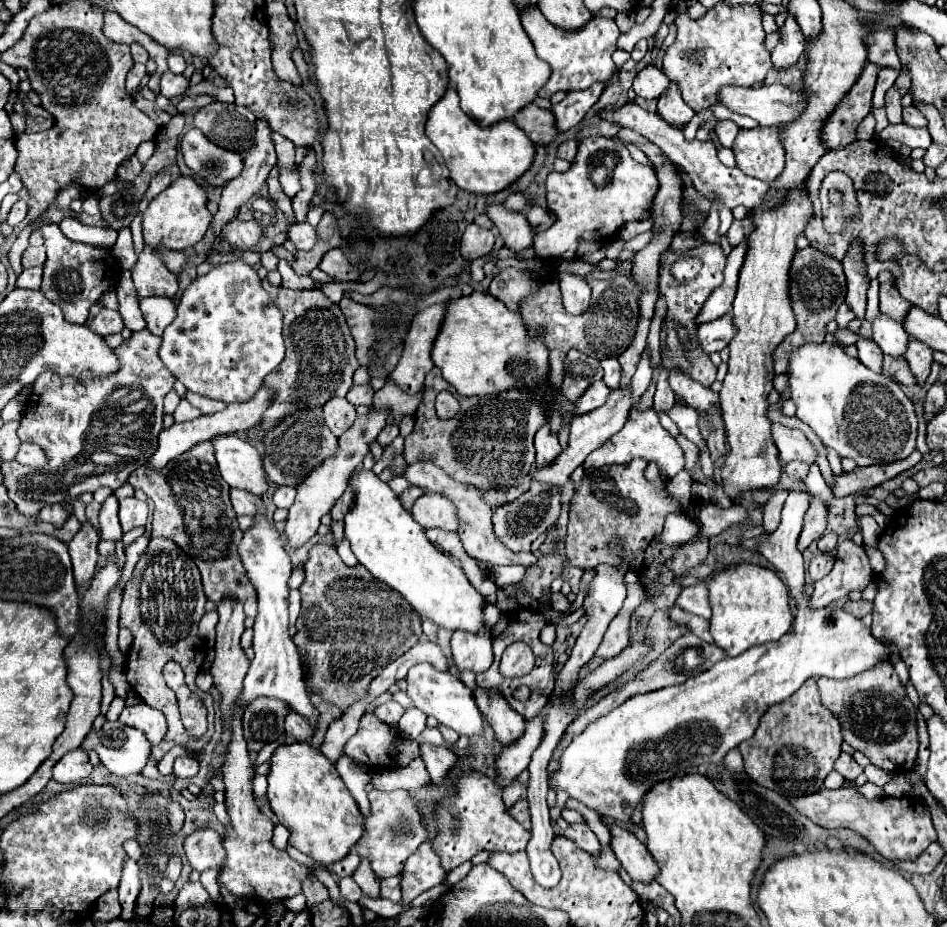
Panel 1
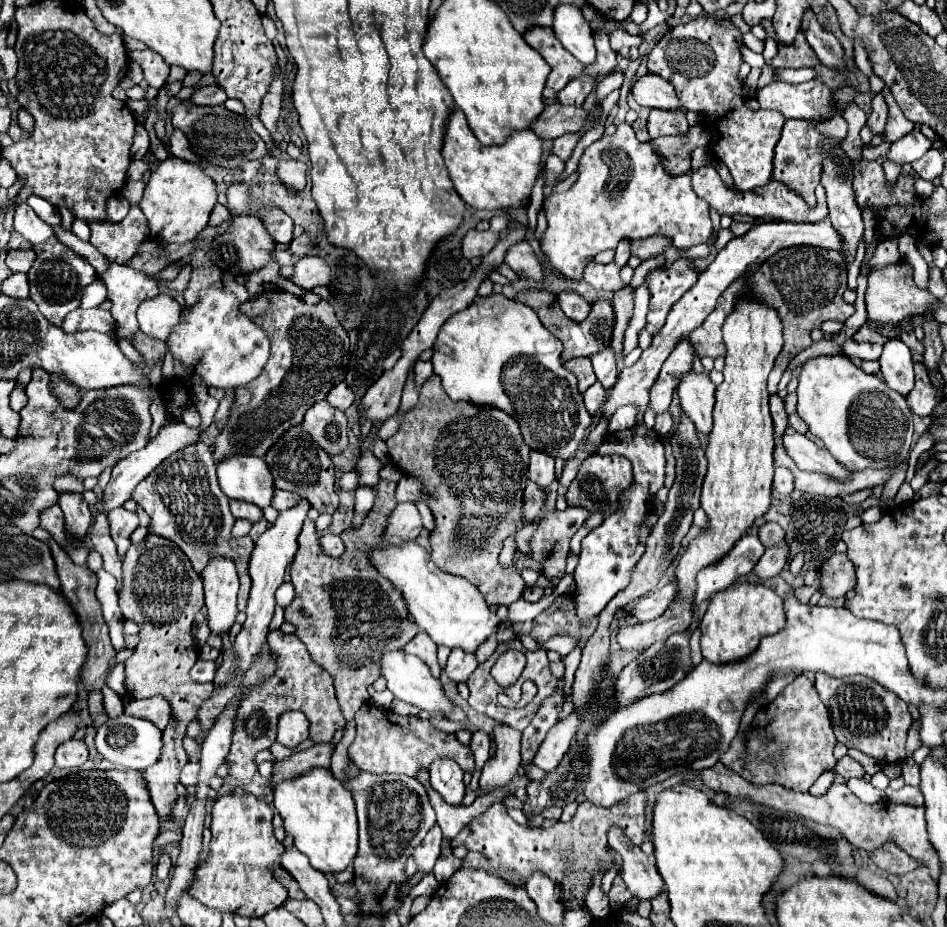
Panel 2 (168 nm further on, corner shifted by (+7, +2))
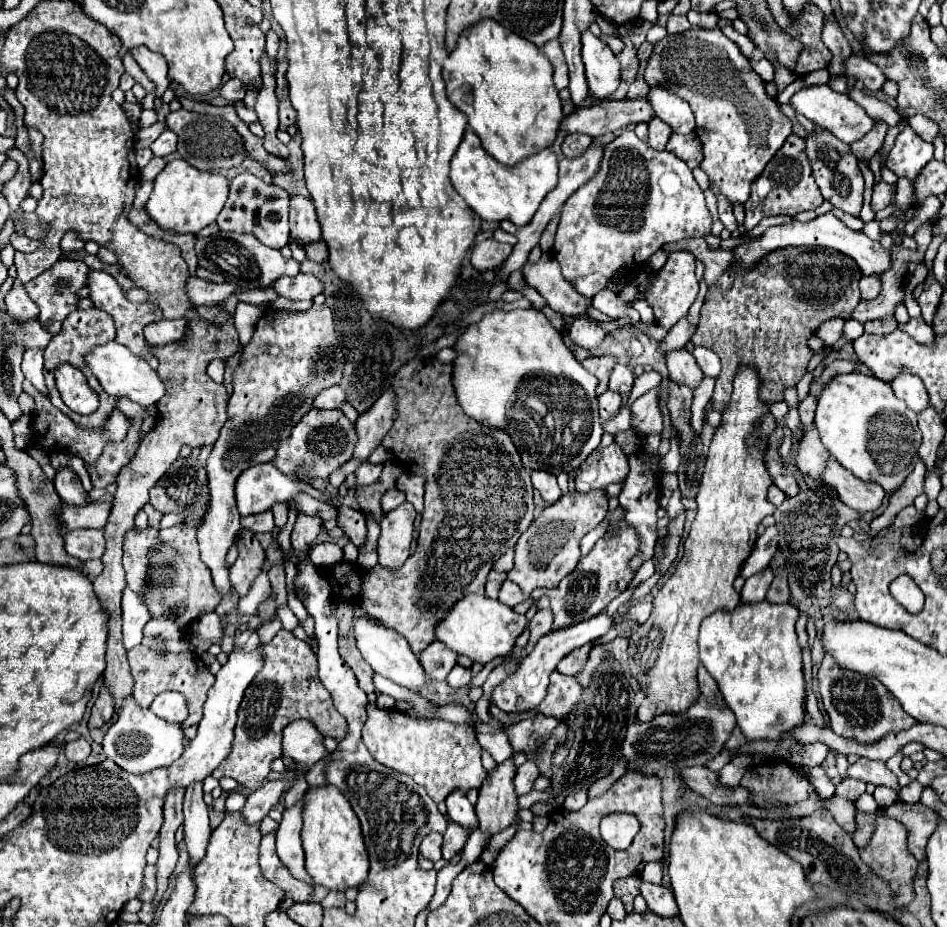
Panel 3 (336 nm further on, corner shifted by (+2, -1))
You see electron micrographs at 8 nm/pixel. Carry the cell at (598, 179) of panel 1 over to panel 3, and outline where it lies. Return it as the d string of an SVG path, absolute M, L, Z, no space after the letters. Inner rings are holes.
M624 129L604 147L598 173L564 203L554 239L554 259L566 281L600 271L608 279L622 267L638 267L664 243L706 237L712 217L690 167L670 151L656 151Z

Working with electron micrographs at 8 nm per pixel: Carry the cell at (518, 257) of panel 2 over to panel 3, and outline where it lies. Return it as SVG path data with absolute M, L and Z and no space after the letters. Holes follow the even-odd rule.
M544 253L536 263L526 261L522 267L524 281L534 287L546 303L562 315L586 313L586 297L582 297L572 283L568 283L552 255Z

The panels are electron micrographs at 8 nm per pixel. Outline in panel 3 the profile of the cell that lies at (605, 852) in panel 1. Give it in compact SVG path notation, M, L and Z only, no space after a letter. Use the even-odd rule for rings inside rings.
M628 877L628 879L618 879L618 883L614 883L614 897L618 897L626 911L632 911L634 909L634 897L640 893L638 891L638 883L640 879L638 877Z

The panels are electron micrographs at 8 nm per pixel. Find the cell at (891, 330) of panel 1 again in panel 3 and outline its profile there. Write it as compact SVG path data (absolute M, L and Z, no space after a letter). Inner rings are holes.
M900 371L890 385L864 373L834 375L818 397L814 425L824 447L862 481L874 481L890 495L912 473L922 441L916 413L928 407L924 383L910 371ZM894 391L894 393L892 393ZM900 397L900 399L898 399ZM906 401L906 403L904 403ZM908 407L910 409L908 409Z

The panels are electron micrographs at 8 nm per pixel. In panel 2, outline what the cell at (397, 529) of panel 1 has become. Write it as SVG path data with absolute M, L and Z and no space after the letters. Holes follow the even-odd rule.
M385 542L385 550L373 552L373 564L403 592L405 604L415 618L415 624L425 630L435 644L475 652L479 644L483 644L503 624L503 620L493 610L489 610L483 594L469 580L443 574L431 562L429 552L417 542L407 542L403 546L389 546Z

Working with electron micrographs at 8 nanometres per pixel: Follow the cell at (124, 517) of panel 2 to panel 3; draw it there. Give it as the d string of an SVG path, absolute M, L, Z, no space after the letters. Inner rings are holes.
M132 527L124 535L124 569L126 569L126 581L132 591L142 595L146 571L148 571L148 549L156 545L156 535L158 529L146 527L146 529L136 529Z

